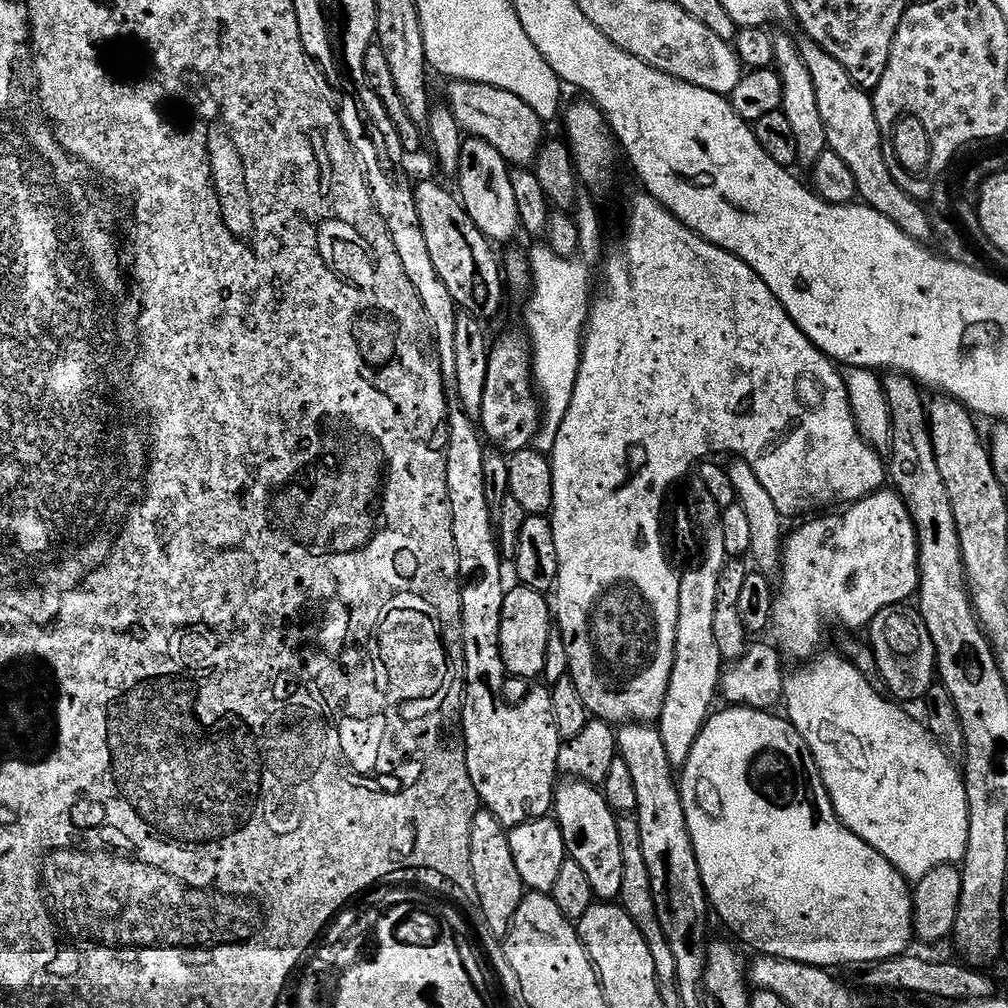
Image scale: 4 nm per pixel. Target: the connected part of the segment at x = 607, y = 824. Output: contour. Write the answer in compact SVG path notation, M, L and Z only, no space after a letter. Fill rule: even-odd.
M572 778L569 784L564 784L554 792L554 819L564 833L564 847L575 860L580 871L584 873L593 893L601 901L612 902L620 896L623 882L622 846L619 844L619 830L616 825L616 816L608 805L605 793L599 787L593 786L583 778Z

